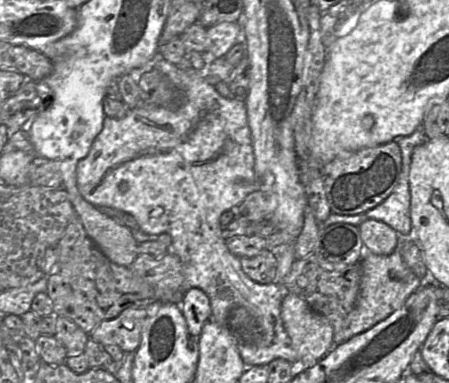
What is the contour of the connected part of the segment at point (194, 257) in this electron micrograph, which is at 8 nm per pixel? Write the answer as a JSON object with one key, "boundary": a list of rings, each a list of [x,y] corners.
{"boundary":[[[158,51],[154,68],[165,74],[181,91],[181,104],[177,108],[144,104],[129,109],[124,118],[105,116],[103,128],[89,153],[77,164],[77,188],[81,196],[97,208],[119,209],[132,215],[138,228],[127,228],[138,243],[159,241],[158,235],[162,233],[171,236],[169,253],[180,259],[184,270],[180,291],[199,288],[205,292],[211,304],[211,319],[233,337],[246,366],[268,365],[277,358],[293,364],[298,356],[281,318],[284,285],[260,284],[250,279],[242,270],[240,258],[228,250],[222,236],[221,214],[238,206],[248,194],[260,190],[260,181],[254,171],[254,151],[245,101],[219,95],[209,80],[196,73],[197,70],[181,70],[167,62]]]}

